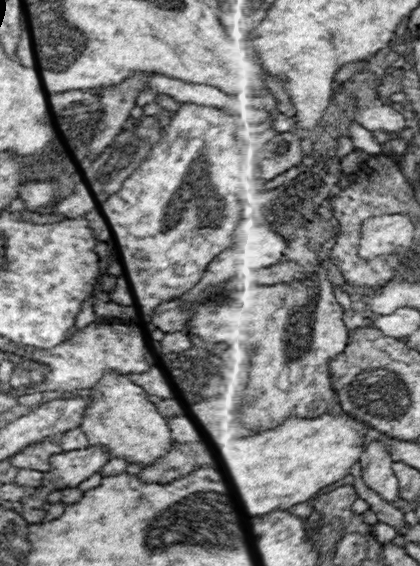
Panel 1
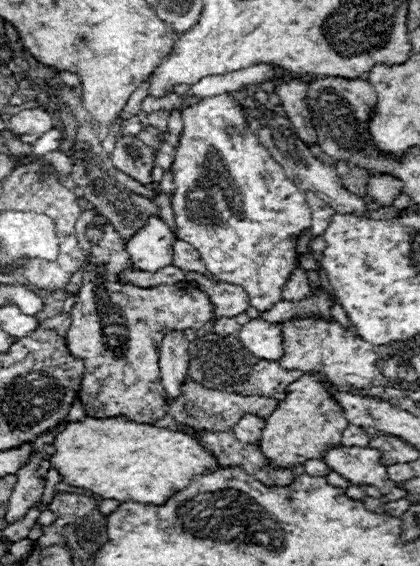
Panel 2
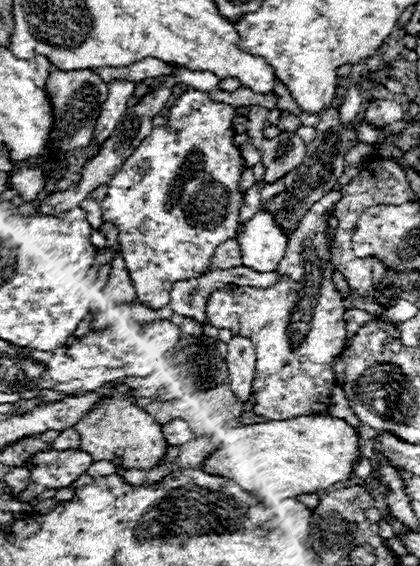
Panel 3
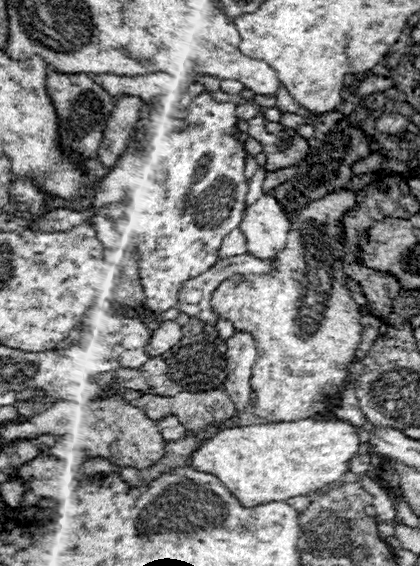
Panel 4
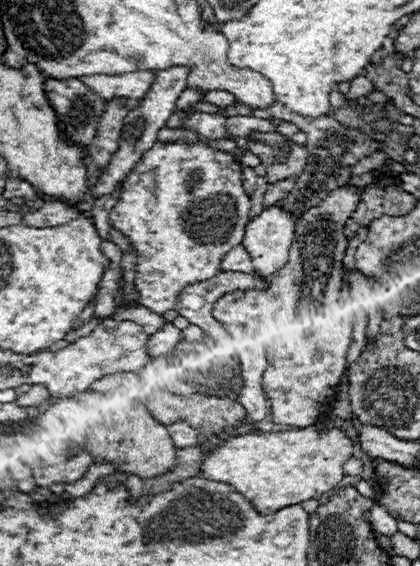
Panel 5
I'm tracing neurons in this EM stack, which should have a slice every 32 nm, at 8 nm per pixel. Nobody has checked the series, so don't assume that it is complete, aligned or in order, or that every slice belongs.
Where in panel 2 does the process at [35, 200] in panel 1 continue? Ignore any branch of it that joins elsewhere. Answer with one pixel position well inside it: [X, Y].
[383, 190]

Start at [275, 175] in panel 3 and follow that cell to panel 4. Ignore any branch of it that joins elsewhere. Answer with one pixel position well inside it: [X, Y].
[289, 148]

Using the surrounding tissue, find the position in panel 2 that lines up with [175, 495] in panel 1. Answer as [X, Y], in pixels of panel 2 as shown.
[259, 496]

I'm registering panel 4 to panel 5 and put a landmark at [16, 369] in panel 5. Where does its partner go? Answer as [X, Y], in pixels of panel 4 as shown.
[18, 369]

